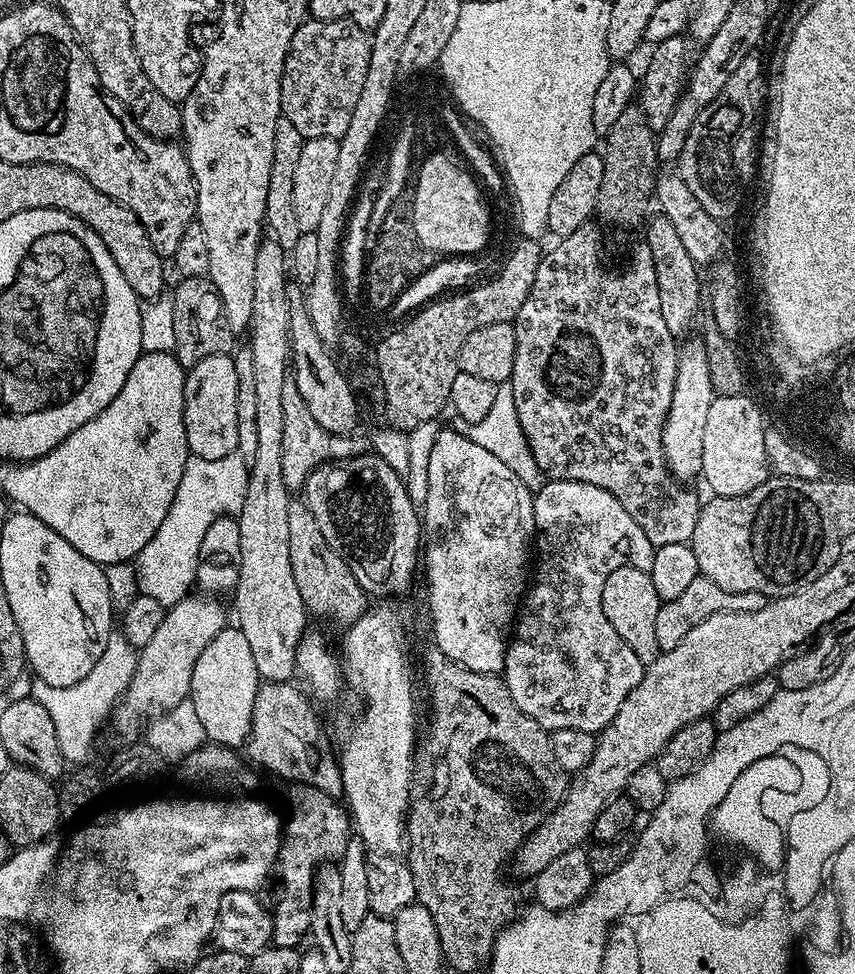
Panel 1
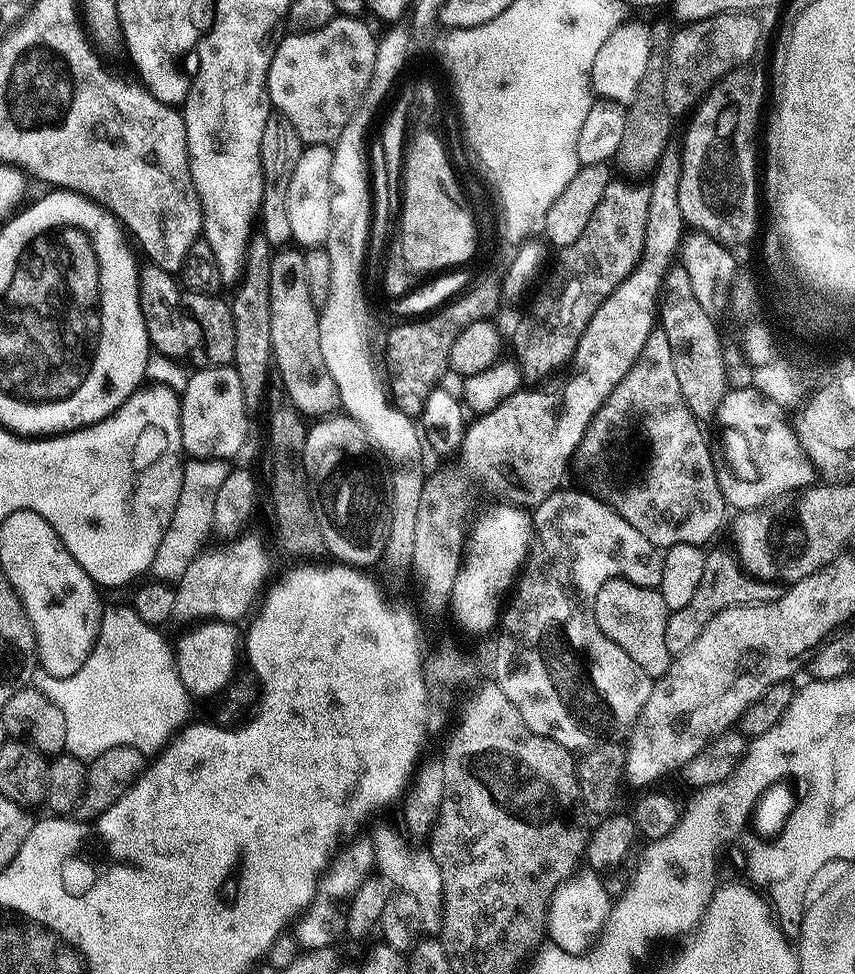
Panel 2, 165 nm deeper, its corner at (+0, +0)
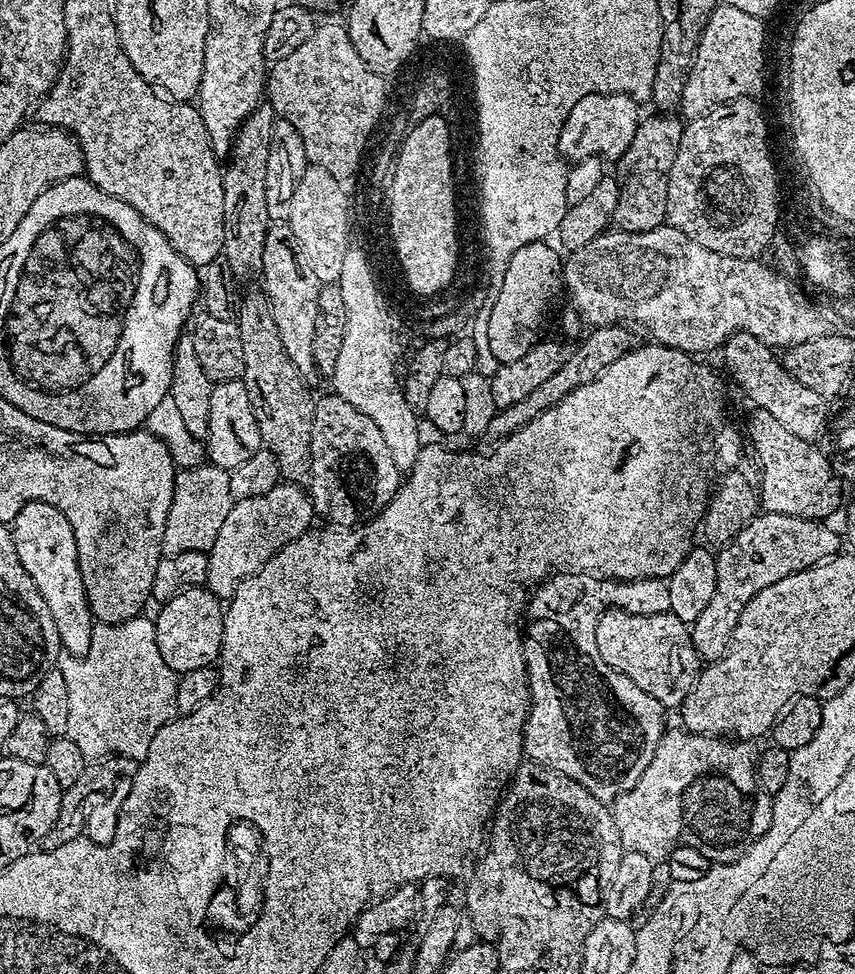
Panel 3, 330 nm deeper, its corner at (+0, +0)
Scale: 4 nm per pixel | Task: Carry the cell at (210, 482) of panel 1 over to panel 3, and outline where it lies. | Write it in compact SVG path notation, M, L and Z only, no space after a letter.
M204 462L197 467L185 467L177 472L172 485L172 501L166 518L166 530L160 543L161 553L165 556L207 550L216 537L218 526L222 526L234 503L230 494L228 472L225 469Z

